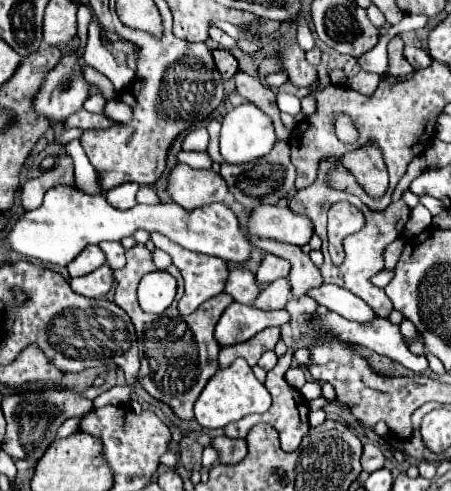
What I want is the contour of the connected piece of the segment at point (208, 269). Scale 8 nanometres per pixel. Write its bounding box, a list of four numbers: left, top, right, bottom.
[152,233,228,315]

